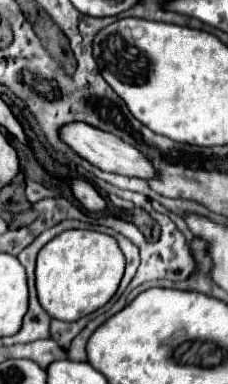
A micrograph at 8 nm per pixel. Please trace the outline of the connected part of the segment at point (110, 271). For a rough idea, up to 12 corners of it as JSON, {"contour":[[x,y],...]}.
{"contour":[[65,230],[37,256],[49,316],[79,320],[119,288],[125,256],[95,230]]}

